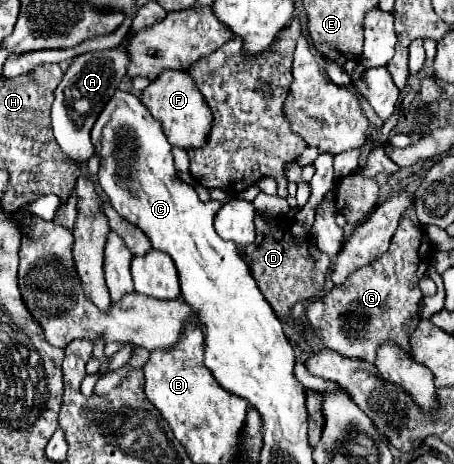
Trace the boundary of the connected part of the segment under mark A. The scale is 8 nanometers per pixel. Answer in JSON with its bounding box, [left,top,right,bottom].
[51,44,129,166]

